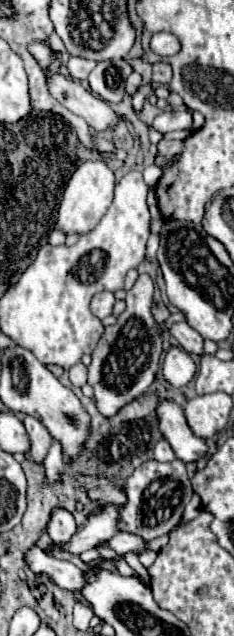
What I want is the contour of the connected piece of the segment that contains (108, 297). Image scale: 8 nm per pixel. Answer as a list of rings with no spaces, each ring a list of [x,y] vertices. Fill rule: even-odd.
[[[106,290],[106,292],[102,292],[102,294],[96,294],[96,296],[92,298],[92,314],[98,316],[100,320],[106,318],[106,316],[110,316],[114,302],[116,302],[114,292],[108,292],[108,290]]]

